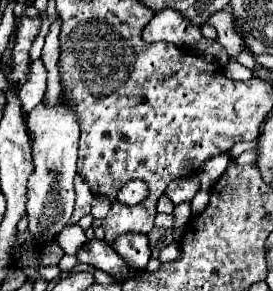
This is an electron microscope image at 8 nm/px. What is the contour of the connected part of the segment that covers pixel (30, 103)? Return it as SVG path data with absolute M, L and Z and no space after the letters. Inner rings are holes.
M34 60L28 72L28 80L24 84L18 84L16 96L22 102L22 110L26 114L30 114L44 98L44 90L46 90L46 68L42 64L42 60Z

